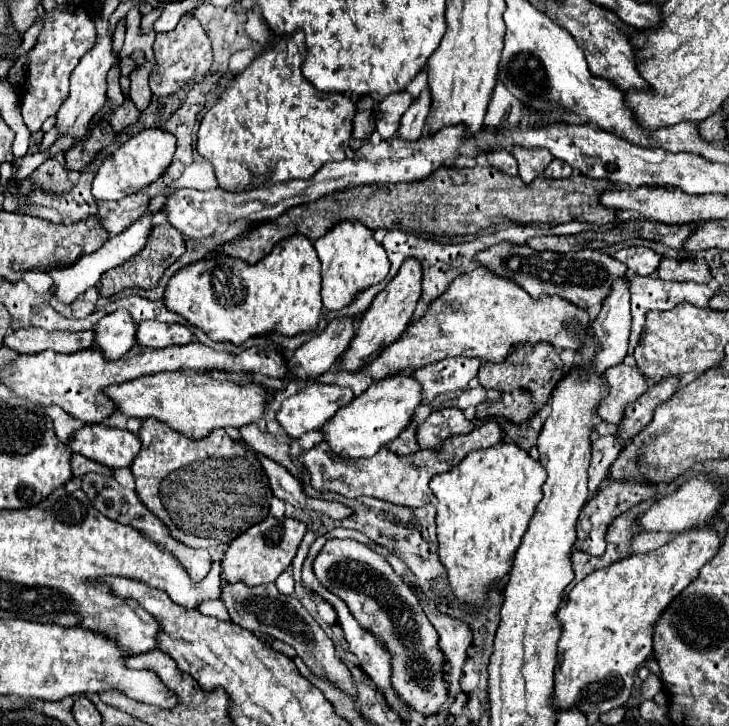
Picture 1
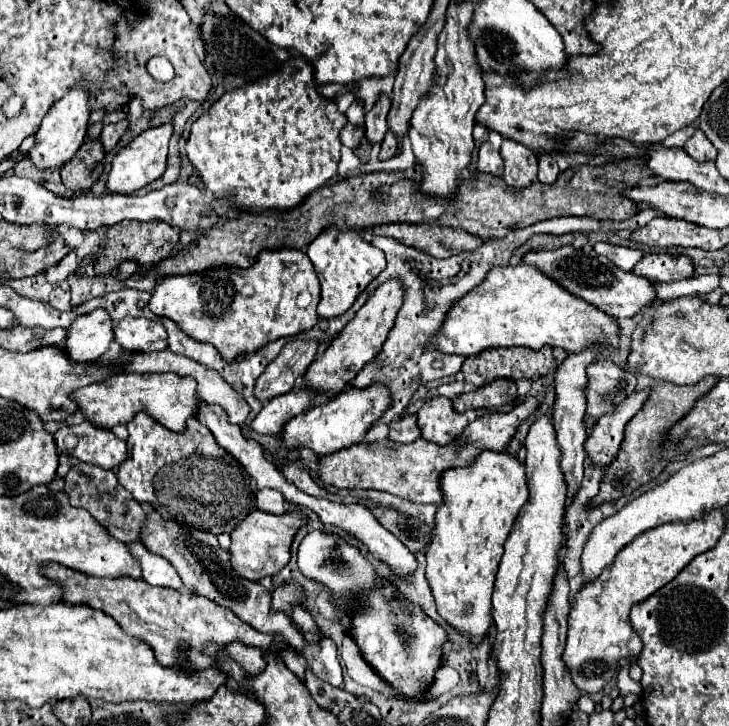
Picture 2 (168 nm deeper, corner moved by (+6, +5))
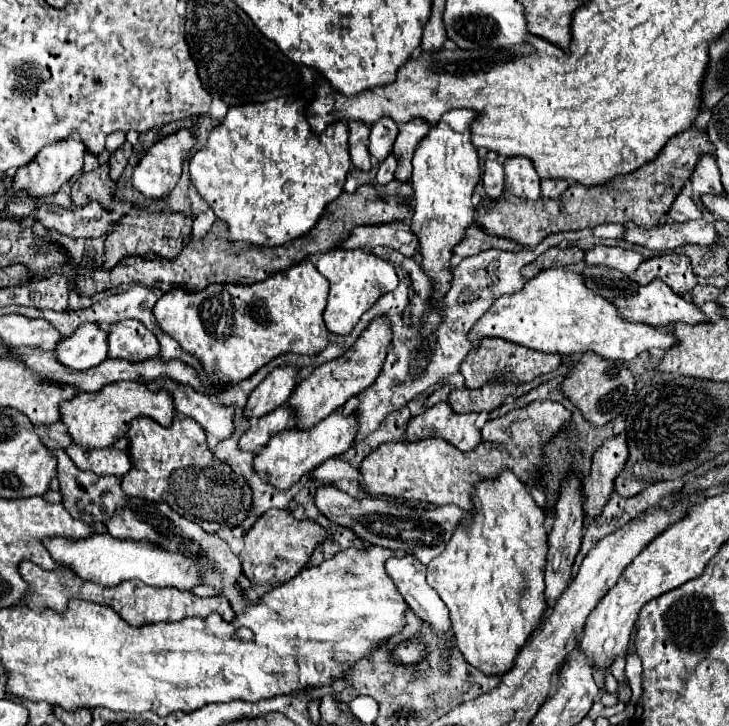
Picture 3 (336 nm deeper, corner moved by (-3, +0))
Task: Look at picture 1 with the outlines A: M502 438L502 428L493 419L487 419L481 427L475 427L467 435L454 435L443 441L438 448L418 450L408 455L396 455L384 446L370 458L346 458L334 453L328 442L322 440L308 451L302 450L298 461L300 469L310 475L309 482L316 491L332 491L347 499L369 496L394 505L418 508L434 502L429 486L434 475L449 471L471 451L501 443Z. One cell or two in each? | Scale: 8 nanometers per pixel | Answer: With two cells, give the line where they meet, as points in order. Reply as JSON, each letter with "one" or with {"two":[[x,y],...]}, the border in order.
{"A":"one"}

